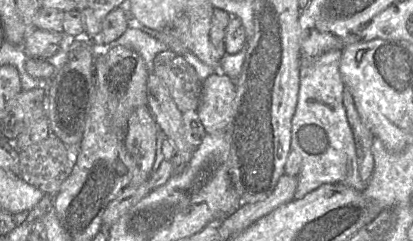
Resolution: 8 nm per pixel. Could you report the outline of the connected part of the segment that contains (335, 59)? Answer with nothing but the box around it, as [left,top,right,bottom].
[290,50,368,199]

